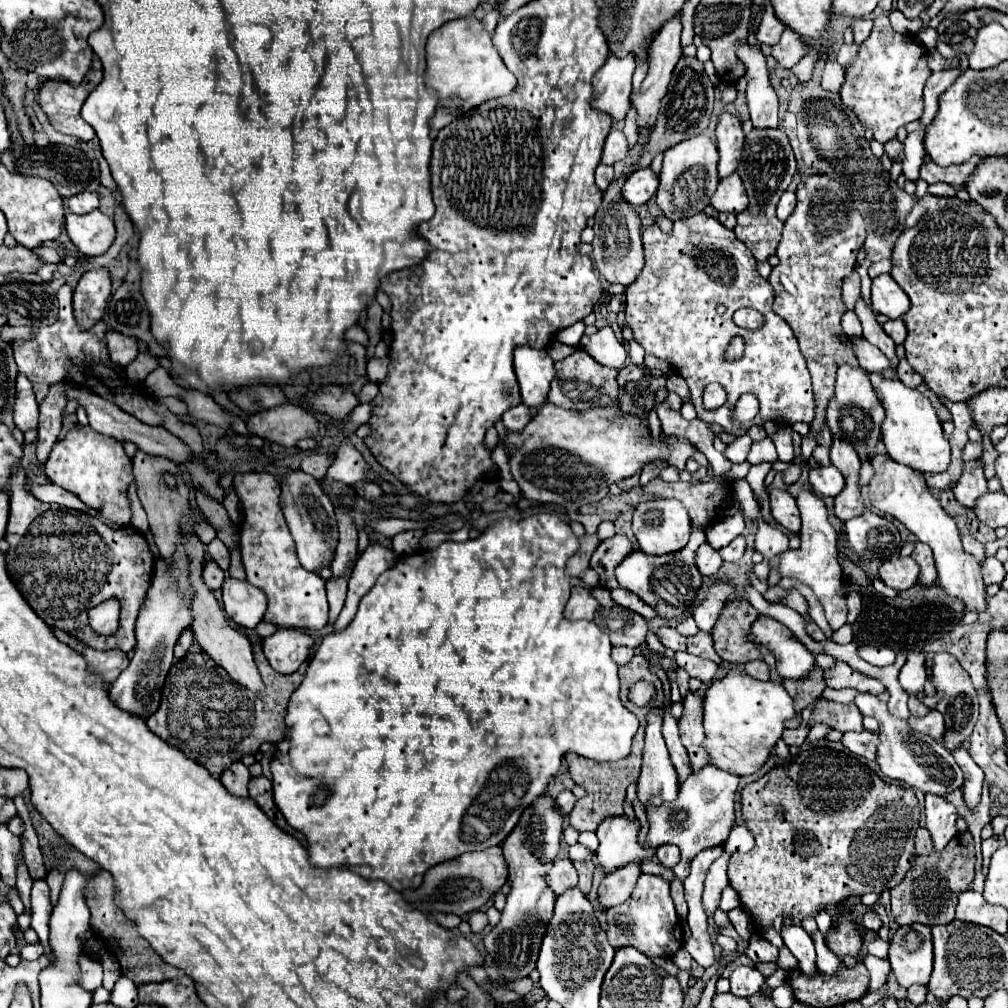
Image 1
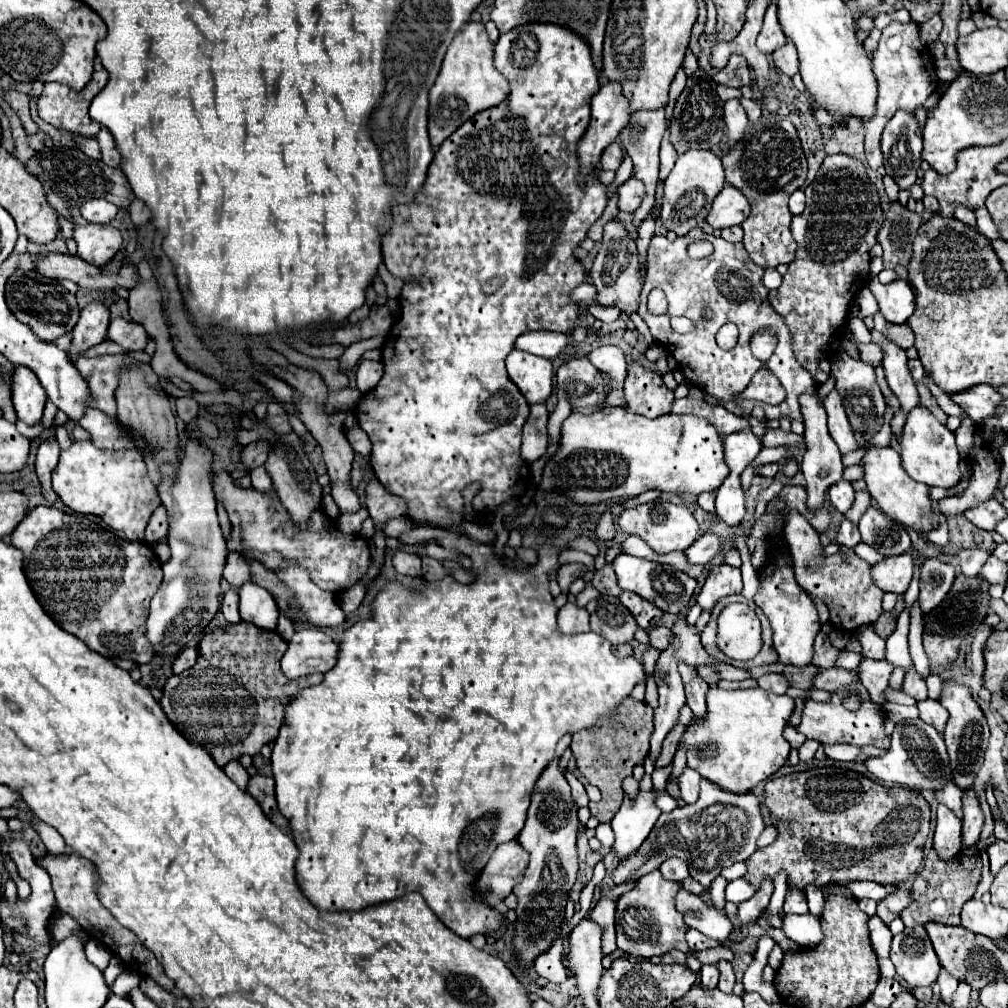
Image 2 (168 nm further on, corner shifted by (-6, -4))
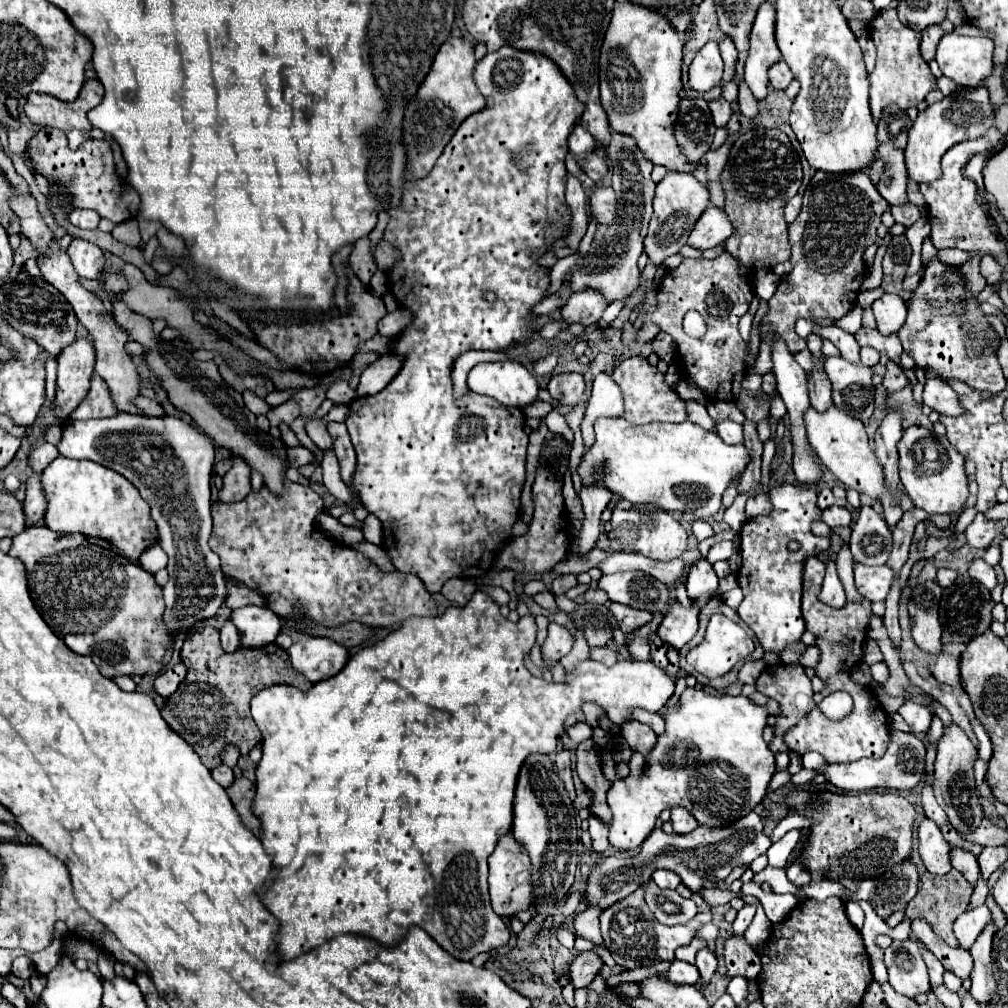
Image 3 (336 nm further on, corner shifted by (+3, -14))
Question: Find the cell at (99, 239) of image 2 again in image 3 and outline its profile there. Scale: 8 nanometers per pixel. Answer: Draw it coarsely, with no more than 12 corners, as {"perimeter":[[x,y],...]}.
{"perimeter":[[72,239],[66,253],[80,277],[100,279],[104,251]]}

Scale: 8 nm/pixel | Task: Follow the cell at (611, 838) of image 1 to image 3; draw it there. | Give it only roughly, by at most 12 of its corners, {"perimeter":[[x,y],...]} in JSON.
{"perimeter":[[686,687],[640,779],[612,783],[610,845],[664,809],[718,827],[776,773],[764,705]]}

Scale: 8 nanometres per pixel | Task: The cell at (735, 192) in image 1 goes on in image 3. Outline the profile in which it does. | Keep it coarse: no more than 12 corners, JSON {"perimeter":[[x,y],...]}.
{"perimeter":[[710,205],[688,237],[694,249],[724,243],[734,225],[726,211]]}

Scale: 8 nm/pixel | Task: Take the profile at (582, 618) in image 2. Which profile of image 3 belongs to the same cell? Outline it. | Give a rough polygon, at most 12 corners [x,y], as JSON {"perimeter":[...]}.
{"perimeter":[[552,621],[542,645],[544,661],[558,661],[574,643],[566,627]]}

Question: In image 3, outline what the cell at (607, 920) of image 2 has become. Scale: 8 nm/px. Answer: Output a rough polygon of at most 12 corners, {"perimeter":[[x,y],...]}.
{"perimeter":[[594,951],[572,961],[574,987],[588,987],[604,961]]}

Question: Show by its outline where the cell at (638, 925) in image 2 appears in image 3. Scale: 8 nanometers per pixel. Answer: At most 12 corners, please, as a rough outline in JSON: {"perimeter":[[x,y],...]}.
{"perimeter":[[642,889],[604,909],[606,949],[624,969],[672,961],[694,927],[664,927]]}

